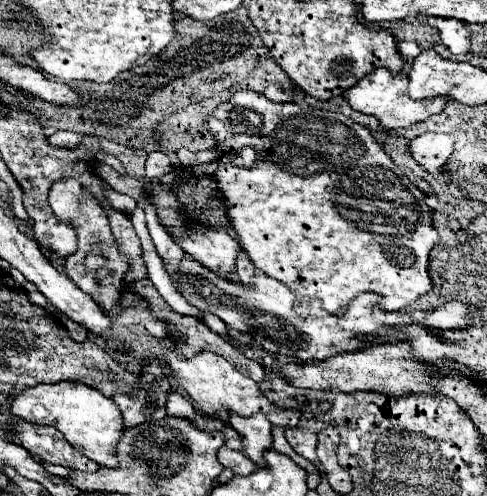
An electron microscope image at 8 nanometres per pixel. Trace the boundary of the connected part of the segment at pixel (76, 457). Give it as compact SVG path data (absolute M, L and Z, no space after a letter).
M18 420L14 424L14 432L18 432L20 446L24 446L34 460L44 460L82 472L98 470L98 464L74 450L64 438L60 438L60 432L54 426L36 426Z

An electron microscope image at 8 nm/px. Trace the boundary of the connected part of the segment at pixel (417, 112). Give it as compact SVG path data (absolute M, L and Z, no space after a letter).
M376 68L374 72L370 72L362 80L358 80L358 84L354 88L350 88L344 96L348 98L348 102L354 110L376 116L380 120L380 124L390 130L408 128L412 124L418 124L418 122L426 120L428 116L442 112L442 108L446 106L446 96L434 96L430 100L410 100L406 88L408 88L408 76L404 76L404 74L394 76L394 74L390 74L388 68Z

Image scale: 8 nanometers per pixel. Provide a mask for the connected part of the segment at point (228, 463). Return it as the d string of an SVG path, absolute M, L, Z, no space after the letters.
M226 446L220 448L218 460L220 460L222 466L230 468L238 476L246 476L246 474L250 474L250 472L256 470L256 464L244 452L236 452L236 450L230 450Z

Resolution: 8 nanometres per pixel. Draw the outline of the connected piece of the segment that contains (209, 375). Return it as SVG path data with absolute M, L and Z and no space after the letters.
M166 350L164 360L170 366L172 376L176 378L180 388L208 416L220 416L220 414L226 414L226 412L236 412L240 416L252 416L256 412L262 412L274 426L284 426L284 428L286 426L296 426L298 420L300 420L300 410L298 408L280 408L280 406L272 404L262 394L258 384L254 380L250 380L250 376L238 372L228 360L224 360L222 356L218 356L214 352L202 350L202 352L194 354L194 358L182 358L174 350Z

